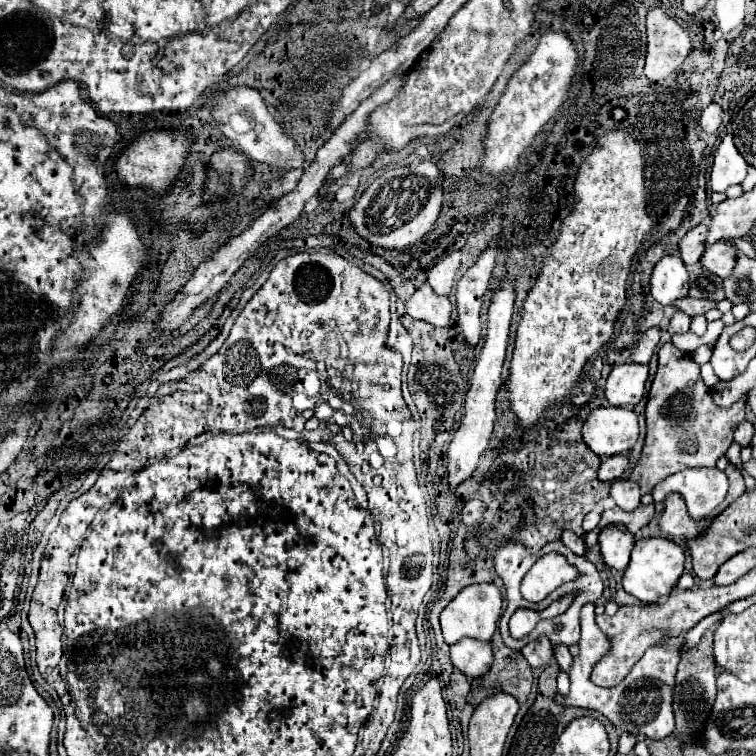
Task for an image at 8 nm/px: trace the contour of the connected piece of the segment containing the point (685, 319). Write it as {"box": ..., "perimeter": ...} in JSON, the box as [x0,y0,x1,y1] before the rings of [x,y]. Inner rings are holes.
{"box":[668,312,690,334],"perimeter":[[[676,312],[670,320],[670,328],[668,332],[670,334],[678,334],[678,332],[688,332],[690,328],[690,316],[686,316],[684,312]]]}

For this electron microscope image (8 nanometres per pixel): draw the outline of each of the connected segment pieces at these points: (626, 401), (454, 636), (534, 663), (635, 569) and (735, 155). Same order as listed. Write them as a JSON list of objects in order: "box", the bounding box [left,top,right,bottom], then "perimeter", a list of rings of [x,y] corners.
[{"box":[606,364,648,408],"perimeter":[[[618,364],[612,368],[606,380],[606,400],[610,406],[632,408],[644,396],[644,386],[648,380],[648,364]]]},{"box":[440,584,502,644],"perimeter":[[[470,584],[466,586],[440,614],[442,634],[446,644],[456,644],[460,638],[476,638],[476,640],[492,640],[502,608],[500,590],[494,584]]]},{"box":[522,638,552,668],"perimeter":[[[538,638],[536,642],[526,644],[526,648],[522,648],[522,654],[532,668],[540,668],[552,660],[552,644],[548,638]]]},{"box":[622,538,684,604],"perimeter":[[[642,538],[642,540],[638,540],[634,544],[630,564],[628,564],[628,568],[624,570],[624,576],[622,576],[622,586],[624,586],[624,590],[628,594],[636,596],[642,604],[654,604],[662,596],[668,596],[672,592],[672,588],[676,586],[676,582],[682,576],[682,572],[684,572],[684,550],[676,542],[666,540],[666,538]]]},{"box":[710,136,748,192],"perimeter":[[[724,136],[714,152],[714,164],[710,172],[710,188],[724,192],[732,184],[740,184],[746,178],[748,164],[732,142],[732,136]]]}]

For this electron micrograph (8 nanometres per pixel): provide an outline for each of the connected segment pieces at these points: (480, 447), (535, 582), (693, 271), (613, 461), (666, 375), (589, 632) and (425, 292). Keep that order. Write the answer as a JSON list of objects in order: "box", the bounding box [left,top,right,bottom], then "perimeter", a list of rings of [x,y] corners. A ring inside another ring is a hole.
[{"box":[448,284,514,490],"perimeter":[[[502,284],[502,288],[494,294],[490,310],[488,310],[488,334],[486,334],[486,342],[480,350],[476,368],[470,378],[470,390],[466,392],[466,402],[464,402],[464,418],[448,446],[448,486],[450,486],[450,490],[456,490],[464,480],[468,480],[472,476],[482,452],[488,446],[492,426],[496,420],[494,400],[496,400],[498,386],[502,382],[500,374],[502,374],[502,364],[504,364],[504,356],[506,356],[512,310],[514,310],[514,288],[510,284]]]},{"box":[522,554,578,602],"perimeter":[[[546,554],[534,562],[522,580],[522,596],[528,602],[542,602],[554,588],[574,582],[578,570],[562,554]]]},{"box":[688,264,726,300],"perimeter":[[[700,264],[688,266],[690,272],[690,292],[692,298],[708,298],[708,300],[724,300],[726,294],[722,292],[722,278],[714,276],[714,272],[706,272]]]},{"box":[598,456,630,482],"perimeter":[[[610,456],[602,460],[602,466],[598,470],[598,478],[612,482],[614,478],[620,478],[630,468],[628,456]]]},{"box":[630,342,744,494],"perimeter":[[[666,342],[658,350],[658,372],[646,402],[646,428],[648,428],[646,444],[640,462],[630,474],[630,480],[640,484],[642,494],[648,494],[660,480],[664,480],[674,472],[680,472],[684,468],[694,468],[694,466],[706,466],[706,468],[716,466],[716,460],[722,454],[726,454],[726,450],[730,448],[734,440],[732,438],[734,428],[740,422],[744,422],[744,402],[736,402],[732,408],[718,408],[714,402],[710,402],[710,390],[702,382],[700,366],[692,360],[690,352],[682,352],[672,342]]]},{"box":[556,602,684,738],"perimeter":[[[588,602],[582,606],[580,612],[580,654],[574,658],[572,670],[570,670],[570,694],[566,698],[556,696],[556,702],[562,706],[582,706],[590,710],[602,712],[620,732],[632,732],[632,734],[644,734],[648,738],[664,738],[674,732],[674,712],[672,712],[672,696],[674,696],[674,676],[676,666],[684,654],[684,634],[666,638],[640,658],[636,666],[630,670],[626,680],[620,682],[620,686],[614,688],[600,688],[592,684],[590,672],[592,672],[592,660],[594,660],[594,602]]]},{"box":[406,284,452,326],"perimeter":[[[424,284],[406,302],[406,312],[412,318],[430,322],[432,326],[450,326],[452,306],[448,296],[438,296],[428,284]]]}]

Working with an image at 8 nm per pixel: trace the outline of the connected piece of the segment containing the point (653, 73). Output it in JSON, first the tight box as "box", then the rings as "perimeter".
{"box":[644,8,690,82],"perimeter":[[[654,8],[646,16],[646,28],[648,28],[648,50],[646,50],[646,66],[644,74],[648,78],[656,78],[658,82],[658,72],[666,72],[666,78],[672,76],[680,66],[684,64],[688,52],[690,52],[690,38],[688,32],[672,18],[668,18],[660,8]]]}

